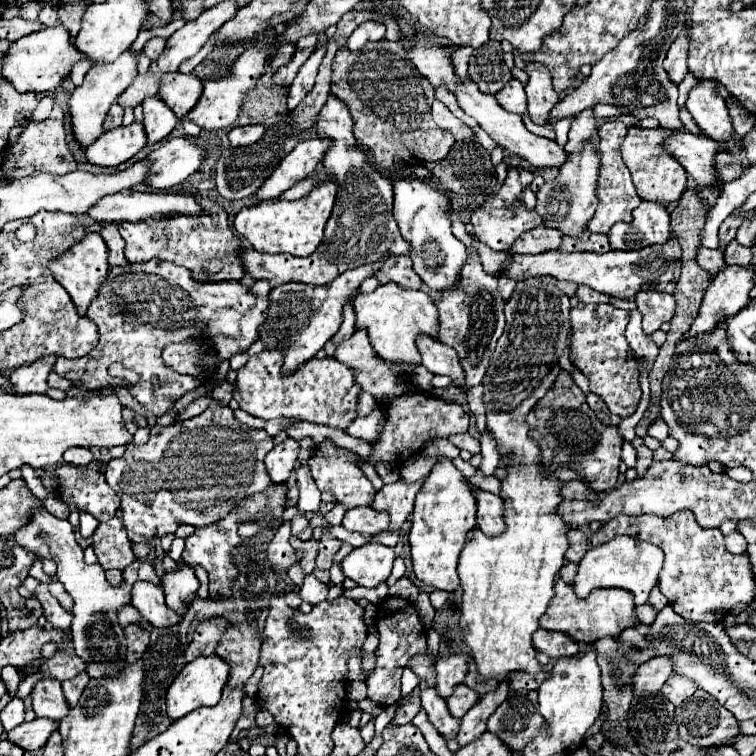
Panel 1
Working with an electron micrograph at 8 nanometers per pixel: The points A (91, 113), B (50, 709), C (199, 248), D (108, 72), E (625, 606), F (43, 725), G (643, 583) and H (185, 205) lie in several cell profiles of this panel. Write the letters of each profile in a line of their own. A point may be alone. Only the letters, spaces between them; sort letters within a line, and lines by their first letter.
A D
B
C
E
F
G
H

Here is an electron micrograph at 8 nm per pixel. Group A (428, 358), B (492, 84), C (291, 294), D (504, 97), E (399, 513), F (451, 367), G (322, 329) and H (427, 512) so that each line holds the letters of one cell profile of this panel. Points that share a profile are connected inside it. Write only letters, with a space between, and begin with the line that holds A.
A F
B
C G
D
E
H

